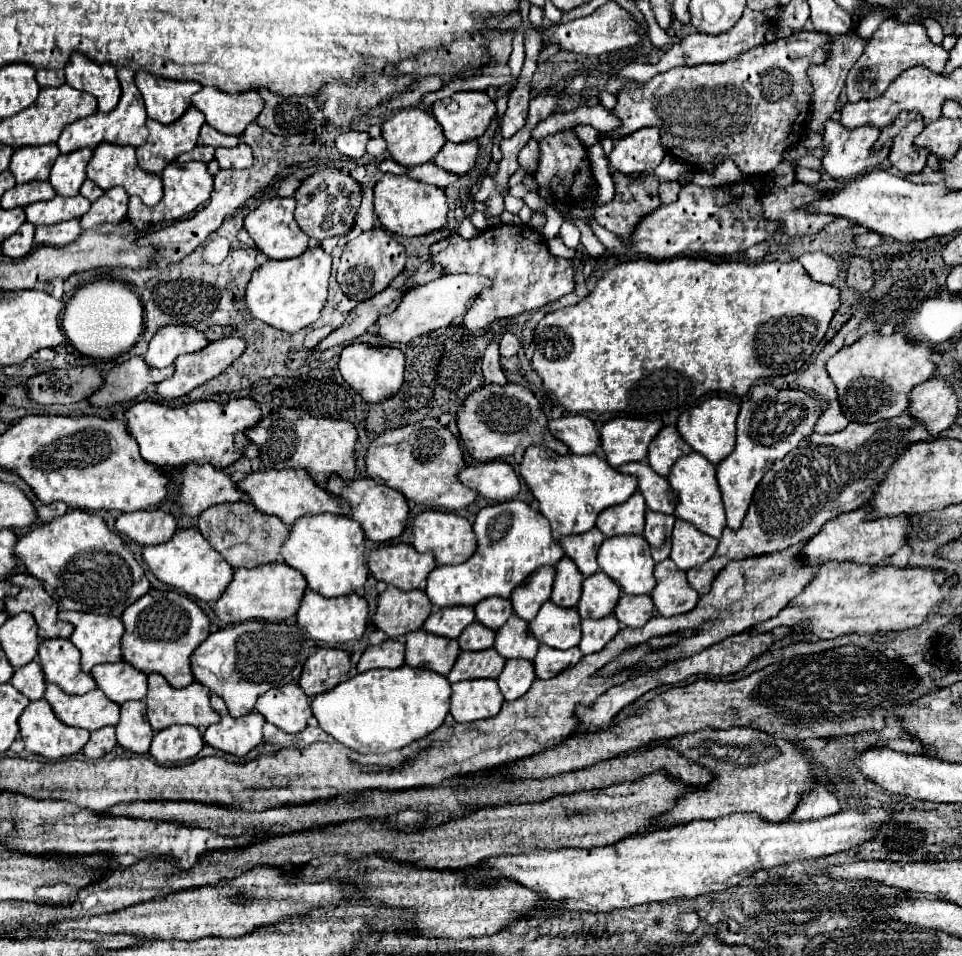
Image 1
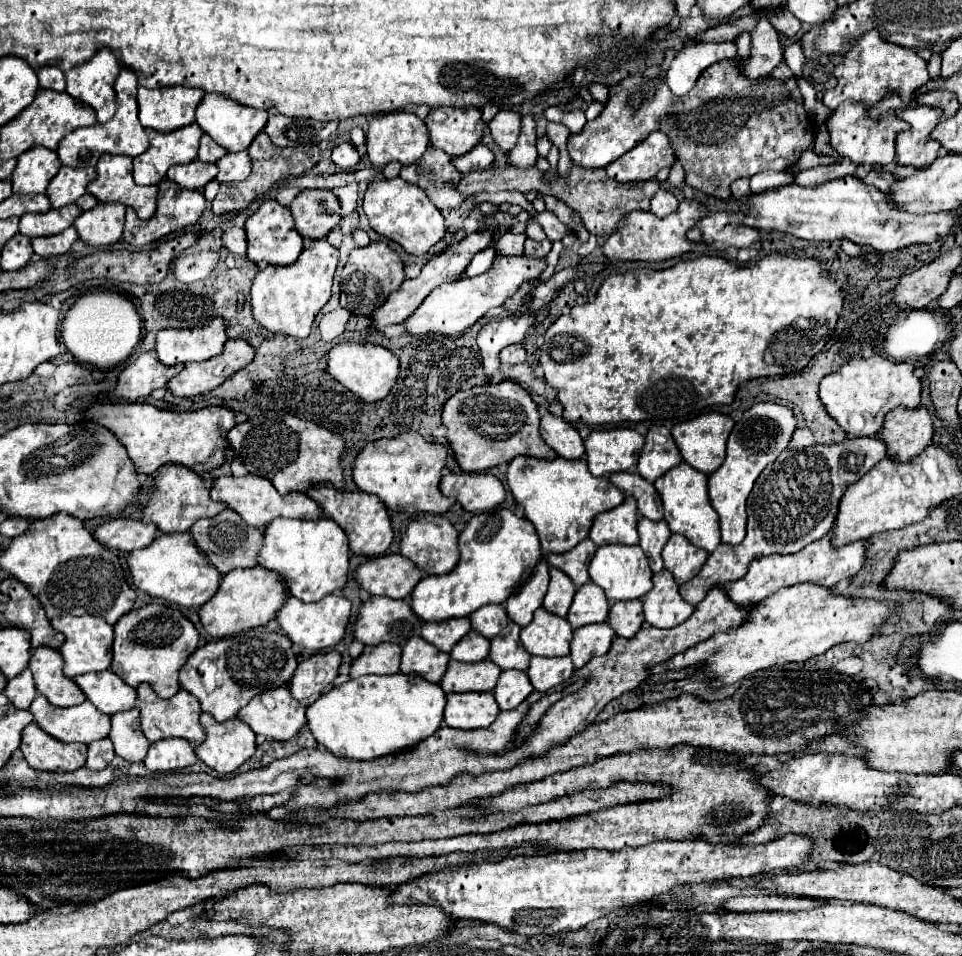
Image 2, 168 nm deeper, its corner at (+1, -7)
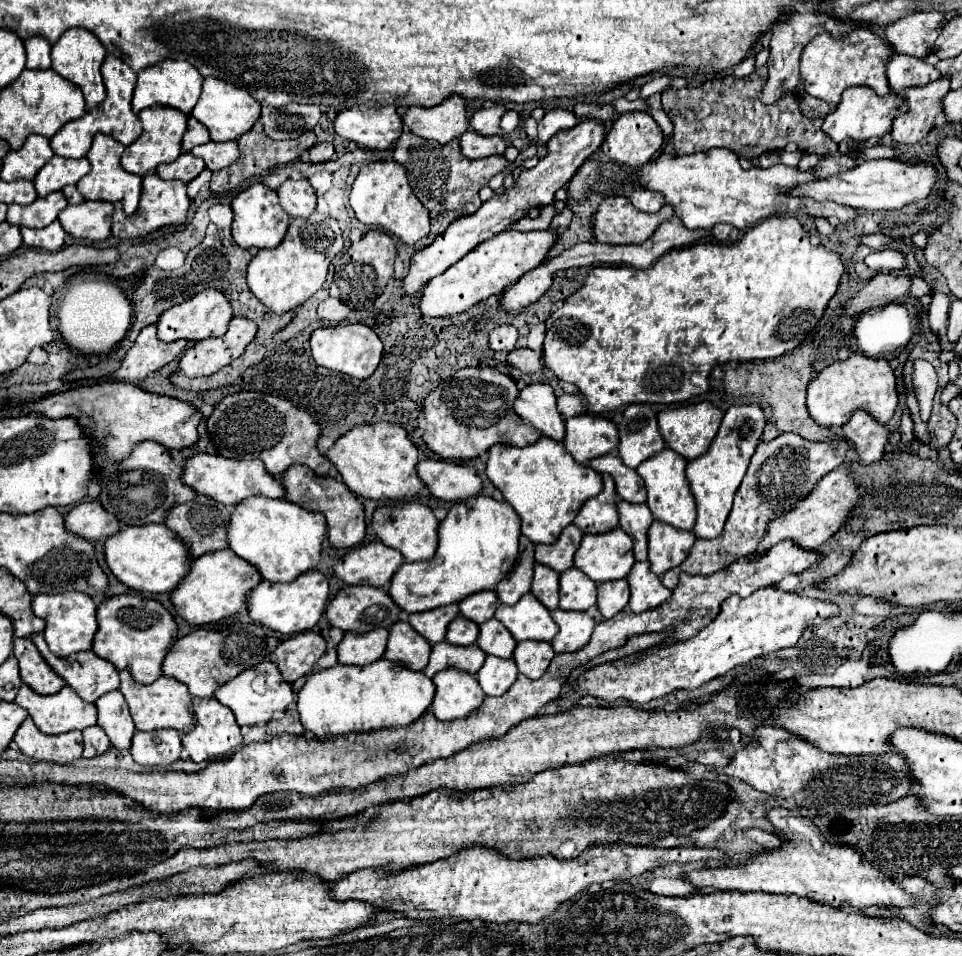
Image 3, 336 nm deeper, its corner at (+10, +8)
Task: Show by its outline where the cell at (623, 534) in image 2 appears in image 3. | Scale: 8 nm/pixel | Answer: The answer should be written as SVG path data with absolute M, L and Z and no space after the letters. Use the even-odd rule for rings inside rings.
M602 474L602 480L604 480L604 490L588 500L574 524L578 528L582 528L582 532L586 534L602 534L602 532L608 532L608 530L614 530L618 528L618 494L616 494L616 484L612 480L612 476L608 474Z

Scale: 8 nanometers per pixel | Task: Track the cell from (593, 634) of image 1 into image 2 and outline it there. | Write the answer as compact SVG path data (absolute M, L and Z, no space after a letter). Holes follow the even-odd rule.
M607 623L585 625L581 629L575 629L571 641L571 661L575 669L581 669L597 655L605 655L613 643L613 637L615 633Z

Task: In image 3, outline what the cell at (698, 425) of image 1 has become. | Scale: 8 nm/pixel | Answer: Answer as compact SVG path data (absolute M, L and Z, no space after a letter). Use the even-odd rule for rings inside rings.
M704 400L704 402L698 402L698 404L688 404L688 406L662 410L658 414L658 428L660 428L662 438L666 440L666 444L674 452L682 454L686 460L694 460L694 458L702 456L706 452L706 448L712 444L712 440L714 440L714 436L720 428L722 416L724 416L724 412L718 406Z

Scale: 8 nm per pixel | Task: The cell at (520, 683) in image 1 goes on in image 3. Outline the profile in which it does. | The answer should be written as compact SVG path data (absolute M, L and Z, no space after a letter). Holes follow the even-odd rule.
M488 656L484 666L478 670L476 680L480 682L486 696L506 694L518 678L518 668L512 658L504 660L498 656Z

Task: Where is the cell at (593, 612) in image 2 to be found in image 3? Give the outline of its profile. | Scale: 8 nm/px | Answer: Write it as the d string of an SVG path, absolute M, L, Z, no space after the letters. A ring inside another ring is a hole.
M578 568L560 574L560 608L562 610L588 610L596 604L596 582L588 580Z

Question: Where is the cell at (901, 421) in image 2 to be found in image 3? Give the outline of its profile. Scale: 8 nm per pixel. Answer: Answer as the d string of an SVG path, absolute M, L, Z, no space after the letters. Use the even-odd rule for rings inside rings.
M864 410L854 412L852 420L848 420L848 424L844 424L842 434L848 440L852 440L852 444L858 450L858 456L864 464L880 462L886 452L886 444L890 442L888 426L876 422L876 418Z

